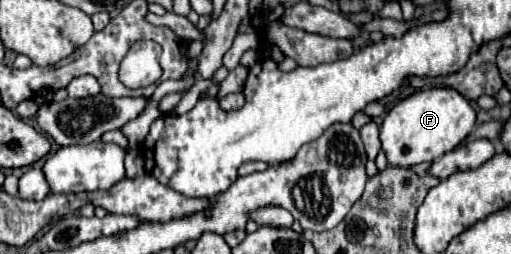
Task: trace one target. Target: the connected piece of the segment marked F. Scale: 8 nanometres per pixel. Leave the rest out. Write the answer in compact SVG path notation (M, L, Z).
M433 87L411 93L393 105L381 123L381 145L393 167L411 167L431 163L447 151L453 151L475 127L475 109L461 93L449 87Z

